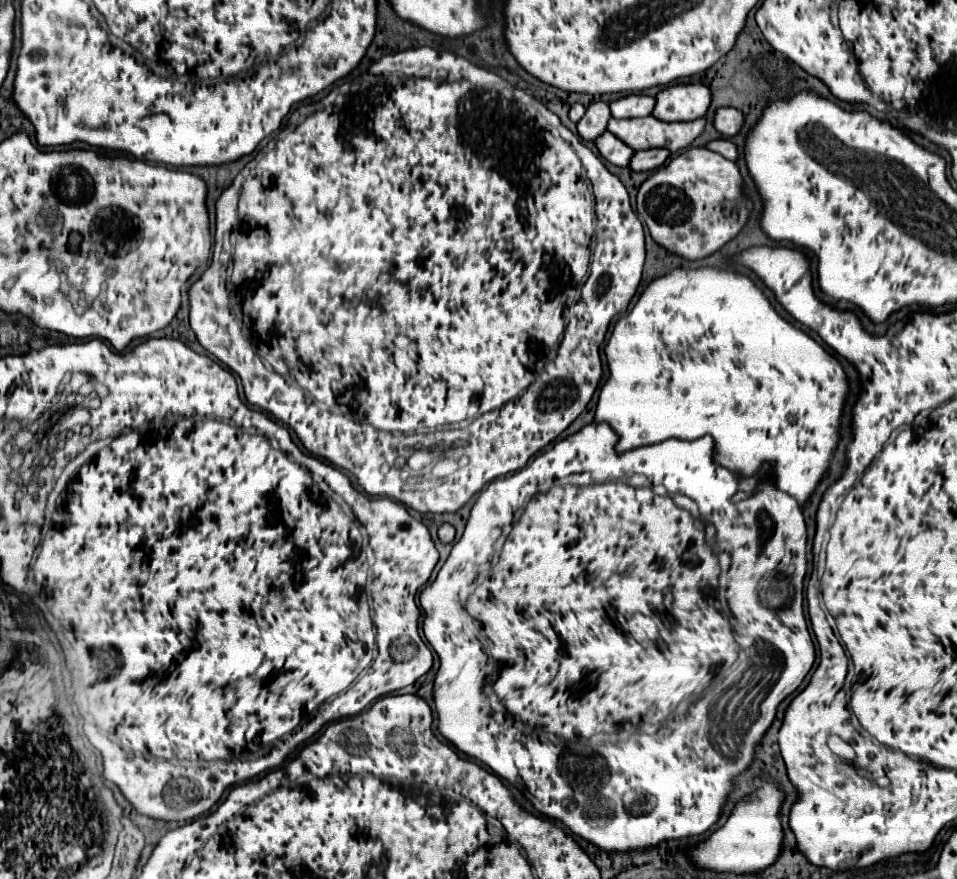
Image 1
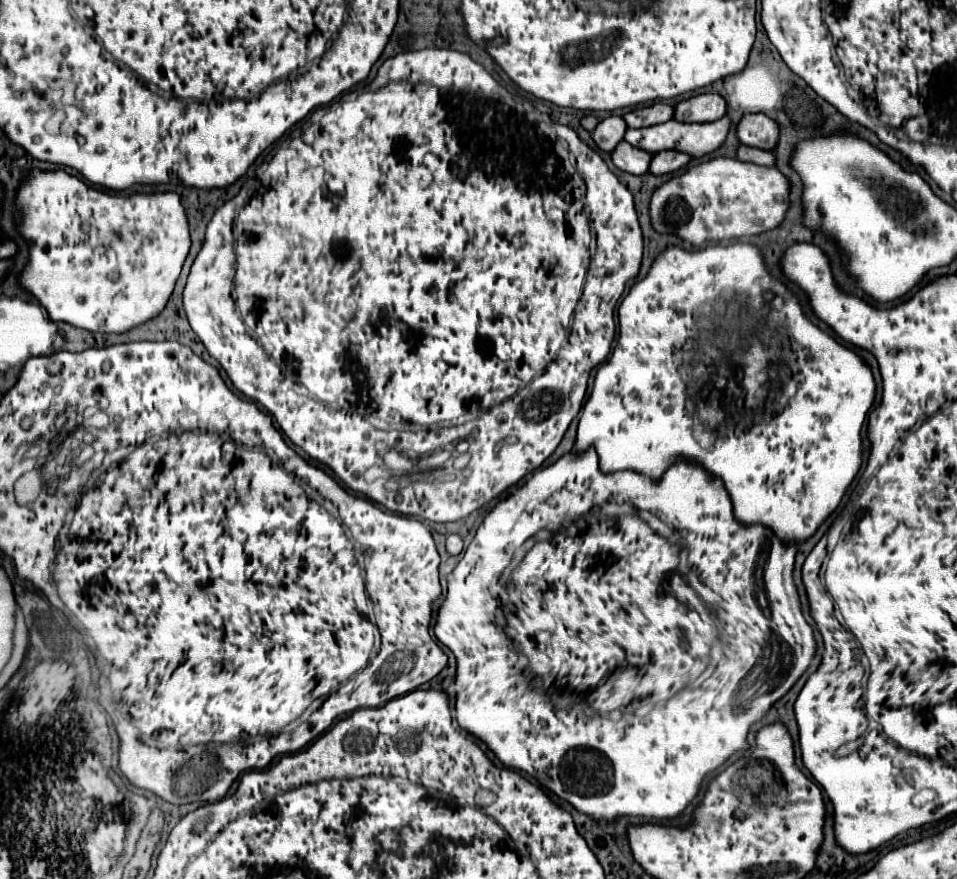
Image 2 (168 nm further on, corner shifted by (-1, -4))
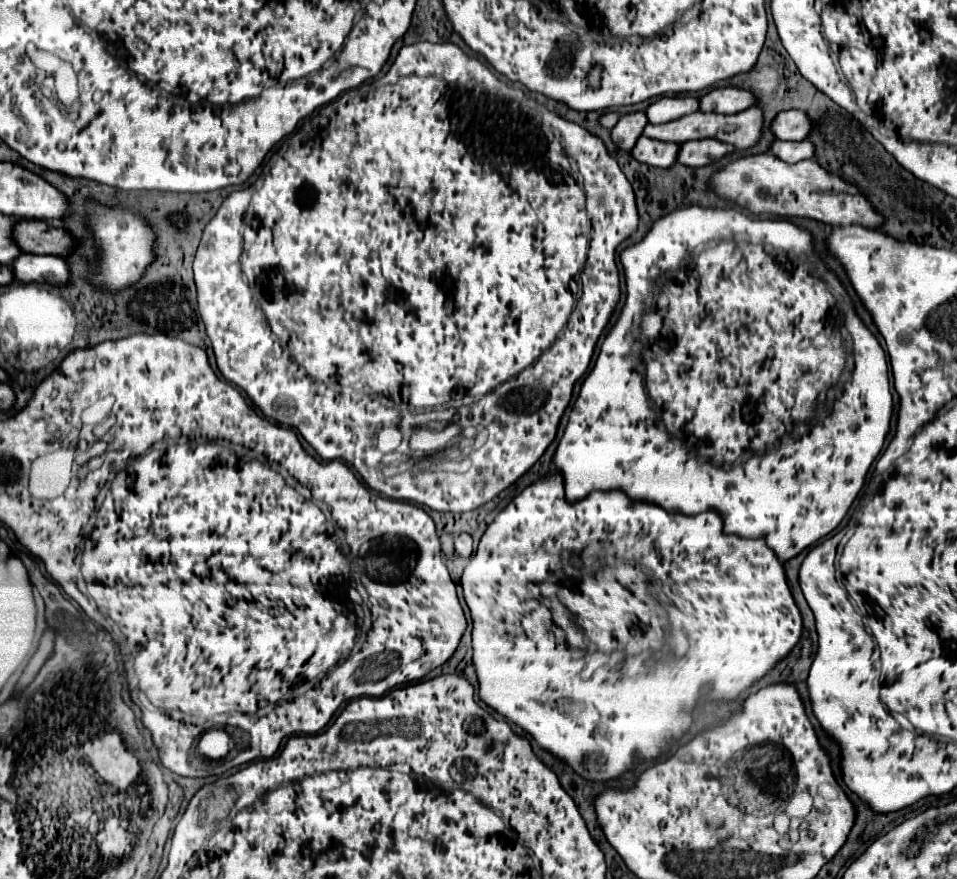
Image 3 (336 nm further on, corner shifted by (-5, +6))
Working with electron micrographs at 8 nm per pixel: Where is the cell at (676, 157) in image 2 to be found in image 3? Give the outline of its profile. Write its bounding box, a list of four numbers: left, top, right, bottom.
[678,140,732,166]

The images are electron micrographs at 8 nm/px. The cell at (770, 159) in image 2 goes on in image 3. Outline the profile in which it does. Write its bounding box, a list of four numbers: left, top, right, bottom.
[770,140,814,162]

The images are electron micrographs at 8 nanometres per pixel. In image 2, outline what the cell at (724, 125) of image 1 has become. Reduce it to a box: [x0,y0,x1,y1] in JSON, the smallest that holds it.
[738,114,780,150]

